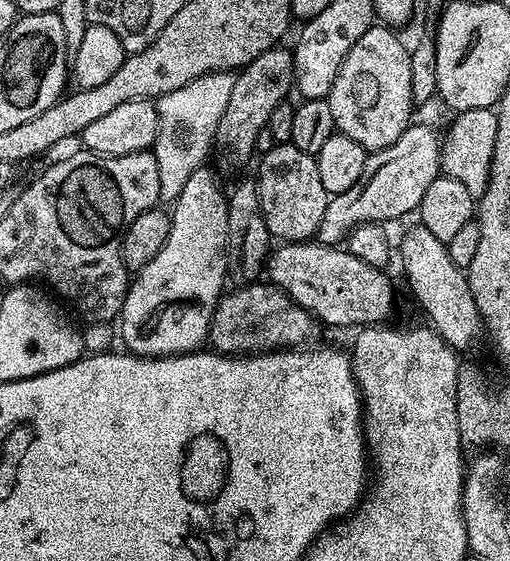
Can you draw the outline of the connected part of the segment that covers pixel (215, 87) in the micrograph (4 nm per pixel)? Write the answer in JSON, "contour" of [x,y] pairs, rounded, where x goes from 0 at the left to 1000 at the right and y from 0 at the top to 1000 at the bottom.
{"contour":[[[418,127],[414,134],[396,134],[327,169],[310,171],[310,241],[302,246],[298,267],[306,280],[306,303],[314,308],[310,351],[320,364],[339,364],[353,344],[361,344],[369,316],[406,289],[412,269],[416,276],[427,217],[455,168],[459,135],[459,127]]]}

